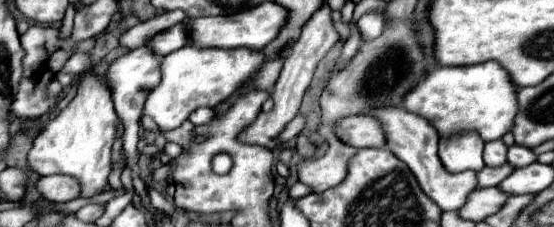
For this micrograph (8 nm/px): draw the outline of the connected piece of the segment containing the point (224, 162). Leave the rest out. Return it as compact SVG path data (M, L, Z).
M216 155L212 161L212 169L216 173L228 173L232 167L232 159L228 155Z

